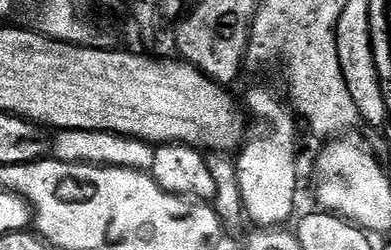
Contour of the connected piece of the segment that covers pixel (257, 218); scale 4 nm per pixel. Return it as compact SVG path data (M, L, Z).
M251 89L247 93L247 105L245 101L246 112L252 118L259 118L250 126L249 140L238 150L235 167L243 212L255 227L283 227L291 216L296 216L295 192L299 189L299 165L295 162L297 117L290 104L285 103L280 94L279 97L271 89Z

